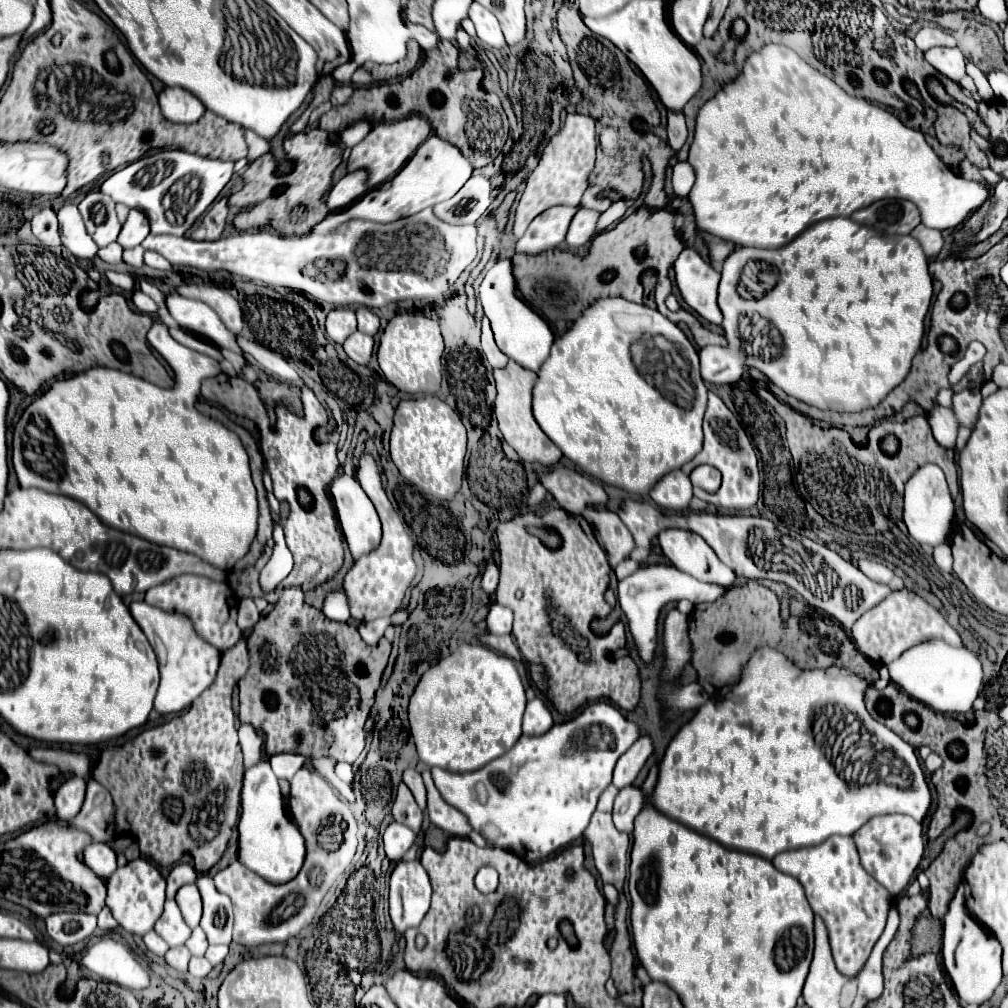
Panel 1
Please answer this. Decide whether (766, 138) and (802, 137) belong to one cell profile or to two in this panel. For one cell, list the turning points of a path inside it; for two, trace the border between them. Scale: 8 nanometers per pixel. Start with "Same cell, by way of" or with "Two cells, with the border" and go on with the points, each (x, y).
Same cell, by way of (792, 154)

